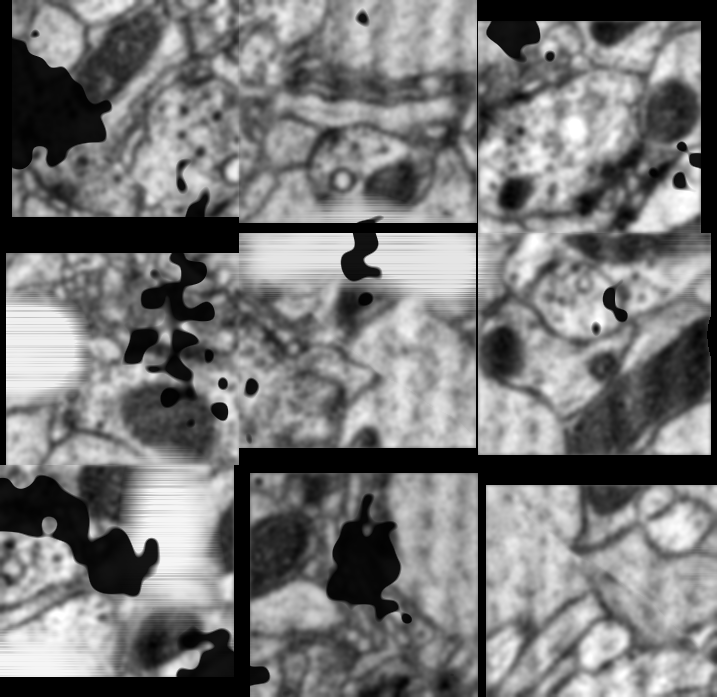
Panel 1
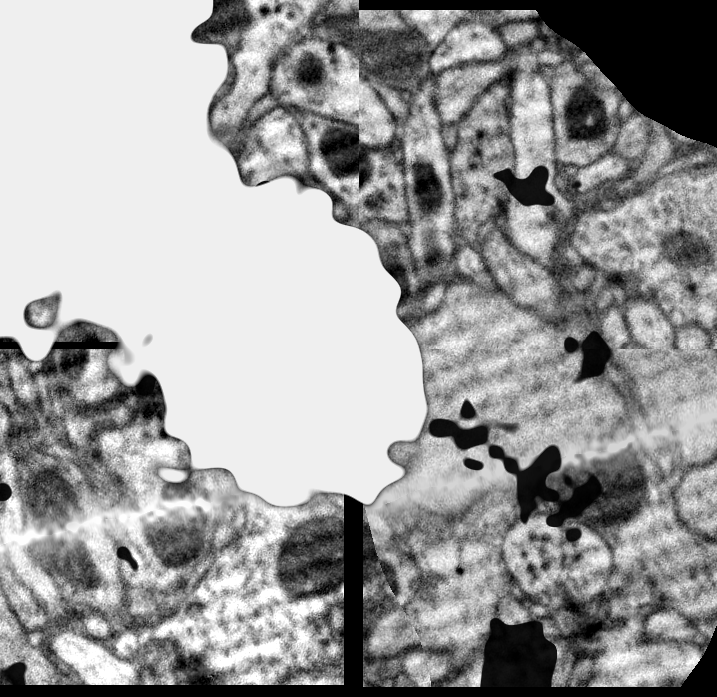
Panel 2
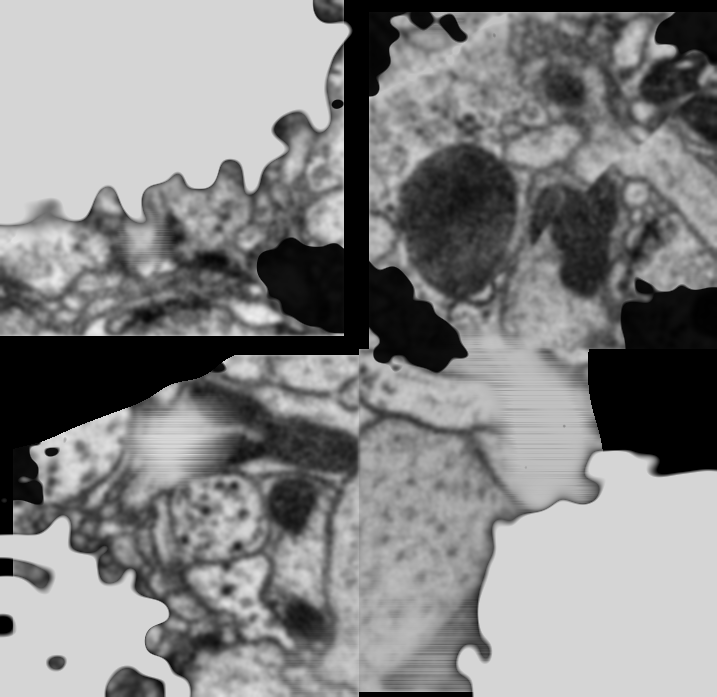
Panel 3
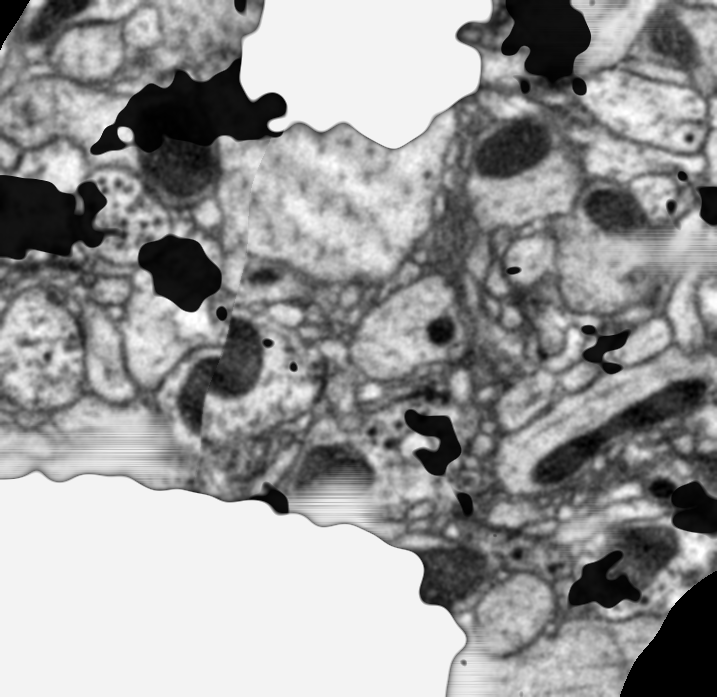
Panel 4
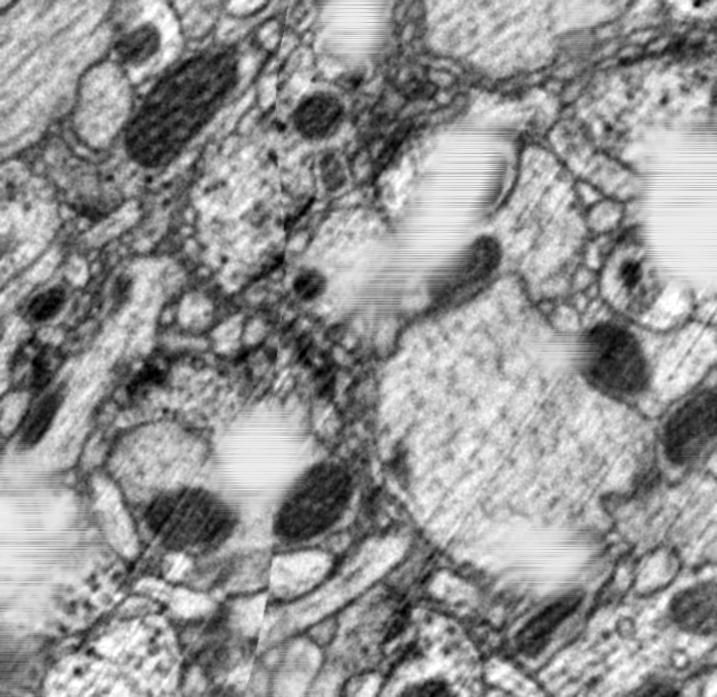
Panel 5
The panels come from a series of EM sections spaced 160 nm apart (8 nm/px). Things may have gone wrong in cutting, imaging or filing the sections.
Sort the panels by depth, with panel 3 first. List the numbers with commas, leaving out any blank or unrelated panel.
3, 1, 5, 4, 2

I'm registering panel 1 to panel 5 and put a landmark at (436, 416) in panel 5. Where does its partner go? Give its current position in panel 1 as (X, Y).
(394, 431)

